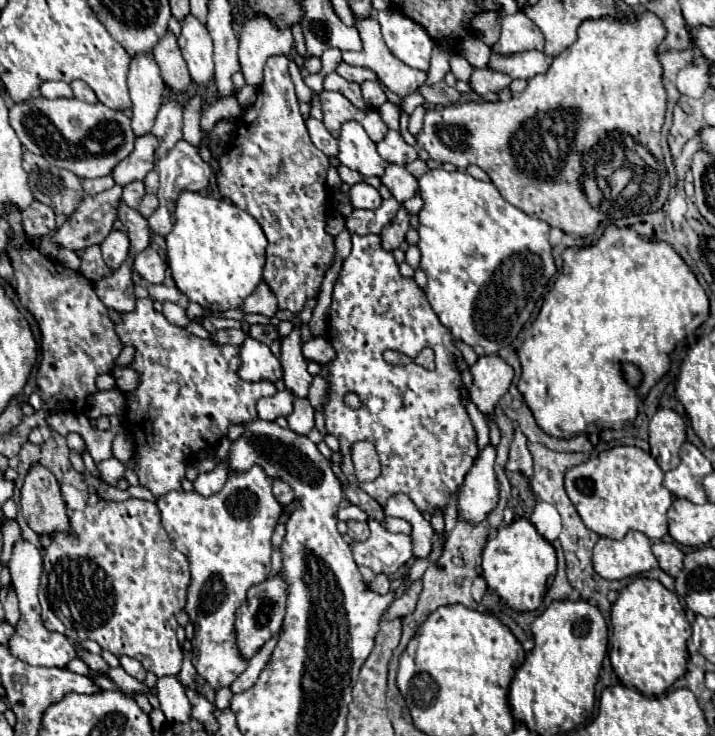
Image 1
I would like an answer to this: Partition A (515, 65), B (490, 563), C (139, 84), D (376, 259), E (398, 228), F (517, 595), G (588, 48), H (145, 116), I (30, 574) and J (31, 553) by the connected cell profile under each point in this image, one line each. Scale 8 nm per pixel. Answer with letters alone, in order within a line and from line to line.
A
B F
C H
D
E
G
I J

